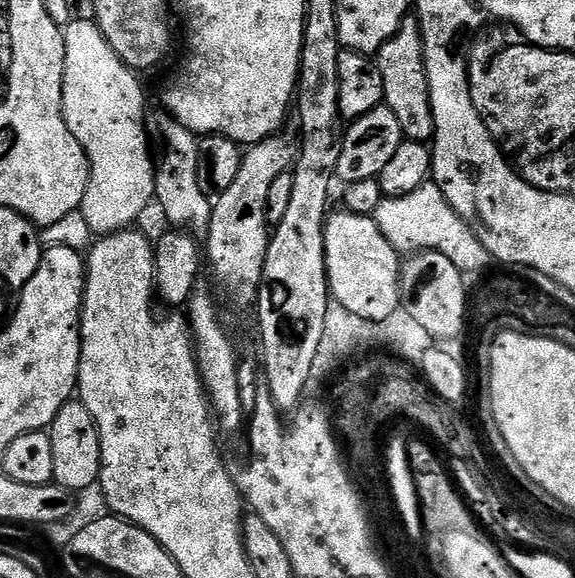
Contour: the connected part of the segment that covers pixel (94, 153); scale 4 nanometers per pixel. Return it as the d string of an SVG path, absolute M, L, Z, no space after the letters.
M76 17L63 30L65 76L63 115L91 165L89 188L83 197L83 222L95 236L115 234L136 225L155 197L155 160L145 119L147 98L136 71L109 48L109 40L90 17Z

